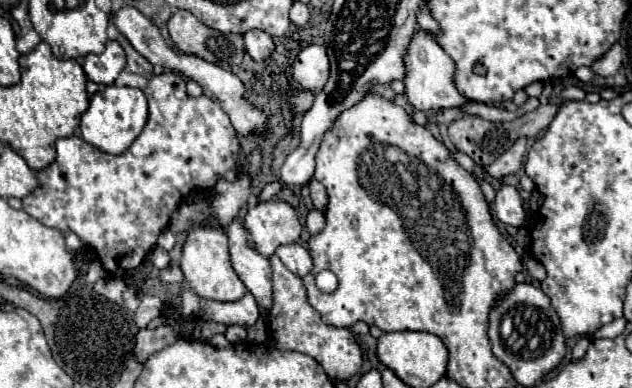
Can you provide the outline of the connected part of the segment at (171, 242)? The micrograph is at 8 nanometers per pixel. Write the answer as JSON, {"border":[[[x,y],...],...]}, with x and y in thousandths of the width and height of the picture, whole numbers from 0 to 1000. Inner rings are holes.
{"border":[[[261,588],[255,603],[252,603],[252,619],[248,619],[248,634],[255,634],[255,639],[261,639],[264,649],[271,649],[274,639],[277,639],[277,629],[280,629],[280,613]]]}

